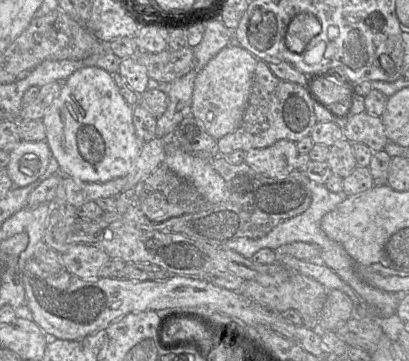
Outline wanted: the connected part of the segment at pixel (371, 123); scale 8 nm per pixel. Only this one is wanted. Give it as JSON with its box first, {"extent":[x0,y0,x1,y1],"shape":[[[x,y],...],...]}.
{"extent":[344,111,389,152],"shape":[[[366,111],[348,118],[344,127],[344,138],[351,143],[363,143],[373,152],[383,150],[389,142],[381,117]]]}

